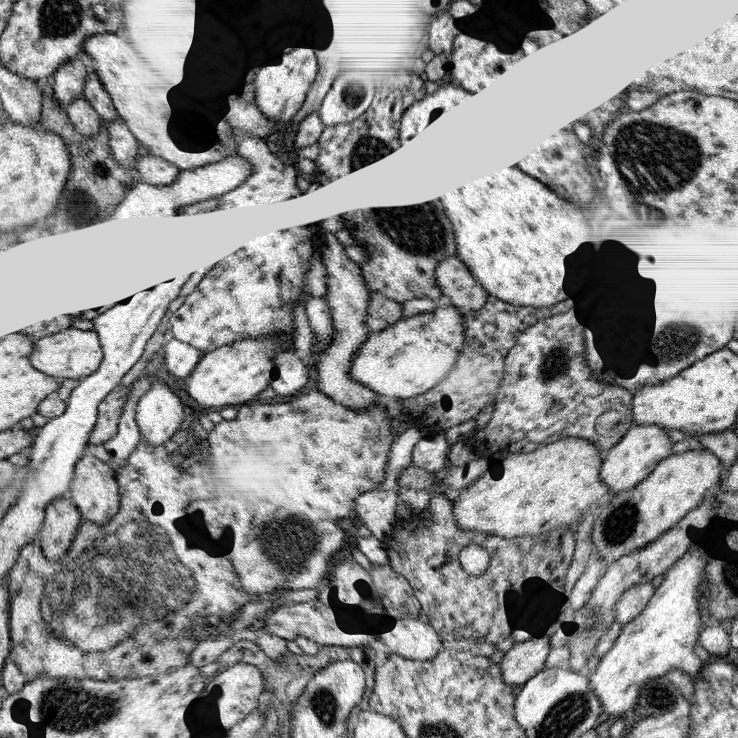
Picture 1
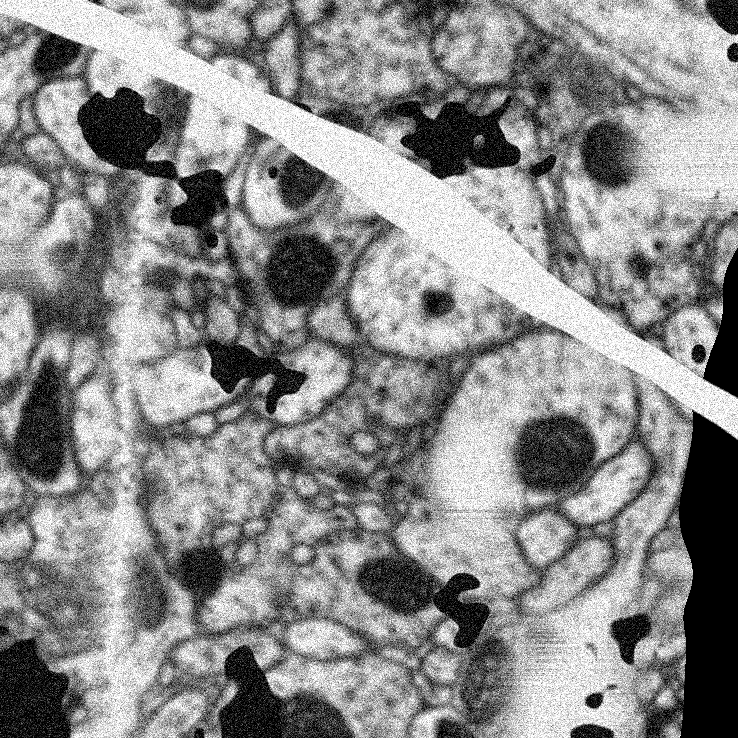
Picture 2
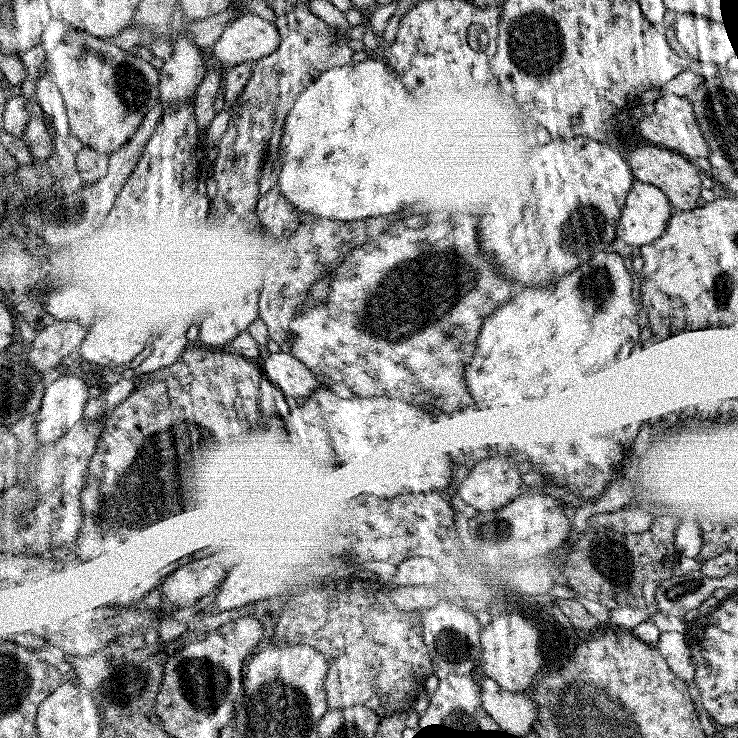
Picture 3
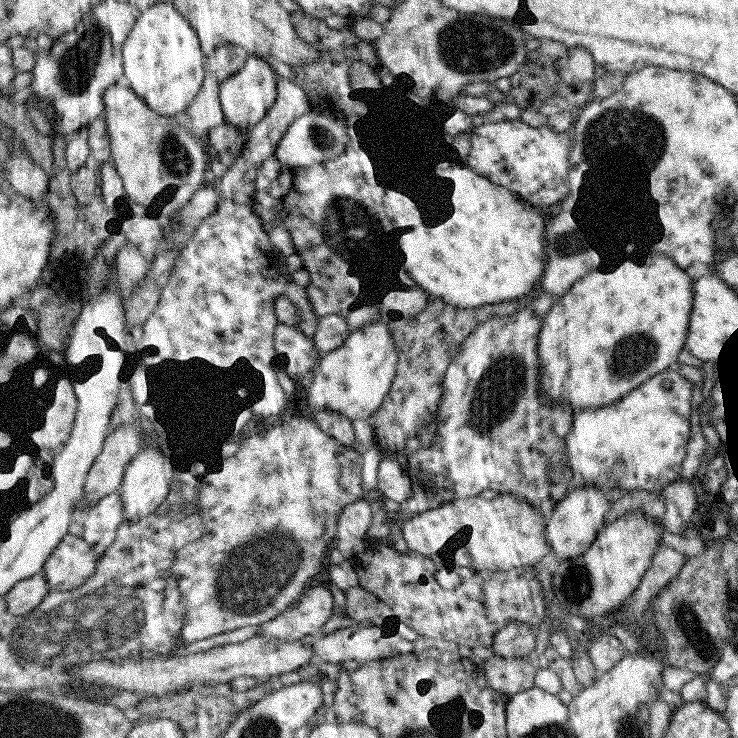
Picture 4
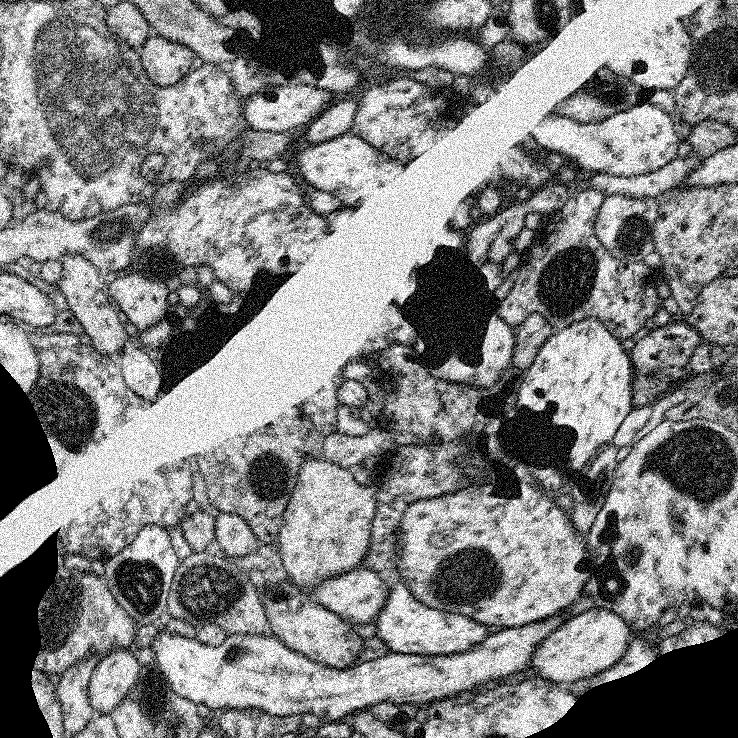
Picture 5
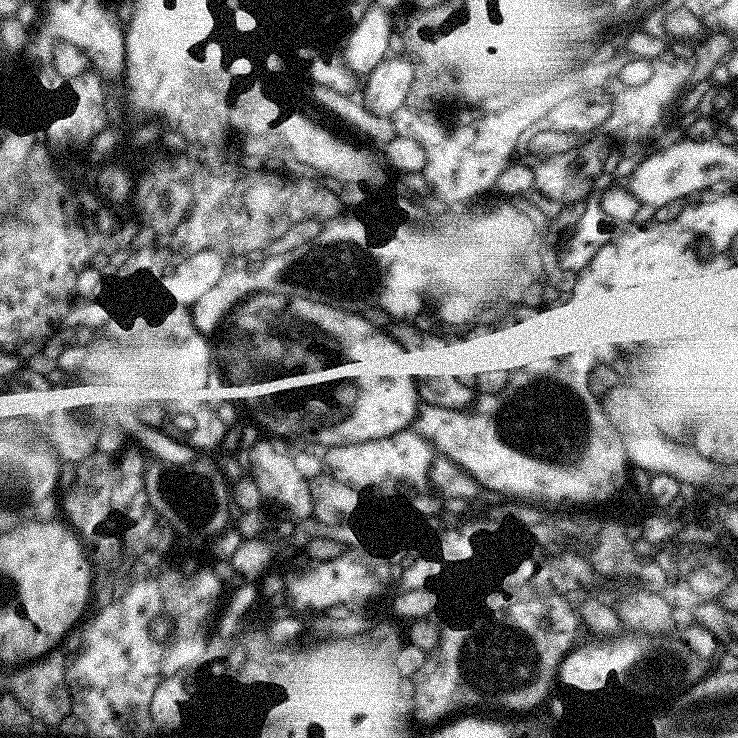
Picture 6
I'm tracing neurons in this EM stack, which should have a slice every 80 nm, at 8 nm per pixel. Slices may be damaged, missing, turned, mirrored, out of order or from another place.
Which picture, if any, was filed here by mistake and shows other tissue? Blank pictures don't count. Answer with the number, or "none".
6

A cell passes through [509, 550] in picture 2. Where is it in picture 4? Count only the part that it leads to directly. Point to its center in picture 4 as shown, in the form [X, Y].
[479, 535]

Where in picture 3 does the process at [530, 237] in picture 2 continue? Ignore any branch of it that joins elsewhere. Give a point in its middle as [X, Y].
[356, 148]

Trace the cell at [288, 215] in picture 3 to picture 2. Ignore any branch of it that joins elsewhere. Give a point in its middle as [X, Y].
[328, 317]

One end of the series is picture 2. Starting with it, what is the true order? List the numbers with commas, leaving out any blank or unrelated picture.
2, 5, 1, 4, 3

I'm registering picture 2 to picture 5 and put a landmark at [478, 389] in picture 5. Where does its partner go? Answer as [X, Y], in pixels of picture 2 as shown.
[335, 391]

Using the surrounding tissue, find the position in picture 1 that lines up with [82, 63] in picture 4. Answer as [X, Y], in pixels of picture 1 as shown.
[65, 7]

